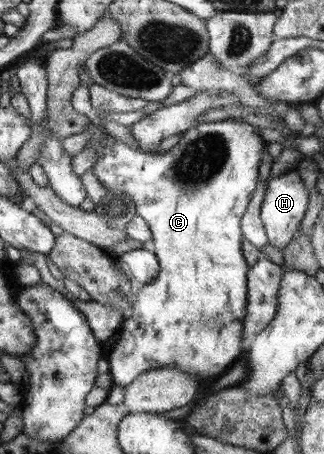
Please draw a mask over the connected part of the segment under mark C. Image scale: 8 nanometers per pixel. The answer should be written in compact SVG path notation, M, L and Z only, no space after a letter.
M232 119L221 120L220 122L201 122L194 128L189 128L182 135L182 139L177 145L164 153L147 153L140 148L132 148L120 140L116 140L114 136L108 134L106 129L95 126L90 123L85 131L89 133L87 145L85 148L93 148L95 144L101 144L100 158L96 160L96 164L92 166L92 171L96 178L102 183L106 190L121 190L130 196L135 204L138 216L146 219L149 227L153 231L153 239L150 246L153 253L159 260L159 273L151 283L143 286L138 290L136 298L130 302L130 309L123 316L123 322L118 330L116 337L107 345L109 362L109 372L112 374L112 382L115 386L128 386L138 375L144 374L146 371L157 369L160 367L176 367L182 372L194 375L200 380L216 381L220 374L224 374L228 370L228 366L232 362L236 362L236 358L242 354L241 332L242 319L246 314L246 302L248 302L246 292L246 272L248 272L248 264L242 255L241 244L244 239L244 230L241 228L241 220L244 218L245 212L252 202L254 193L257 190L258 182L258 166L262 162L262 152L264 152L264 139L260 138L260 134L256 132L256 127L247 122L233 121Z

